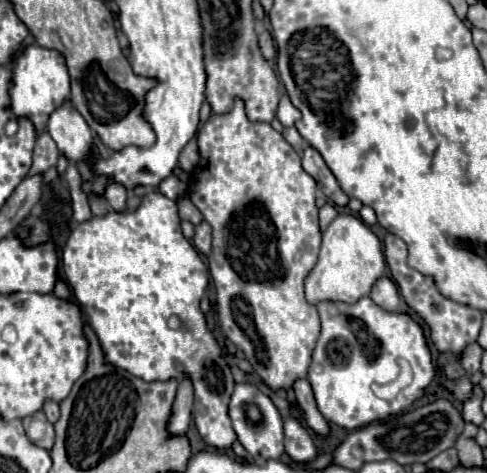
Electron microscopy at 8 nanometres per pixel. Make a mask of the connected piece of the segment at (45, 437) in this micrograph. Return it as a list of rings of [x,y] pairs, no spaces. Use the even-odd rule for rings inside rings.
[[[37,411],[33,417],[25,417],[23,419],[23,425],[25,425],[25,429],[27,429],[27,433],[31,435],[31,439],[33,439],[33,443],[35,445],[39,445],[39,447],[45,447],[45,449],[51,449],[53,447],[53,441],[55,441],[55,433],[53,433],[53,425],[47,421],[47,417],[45,417],[45,413],[43,411]],[[33,421],[41,421],[41,427],[43,427],[43,431],[31,431],[29,427],[31,427],[31,423]]]

